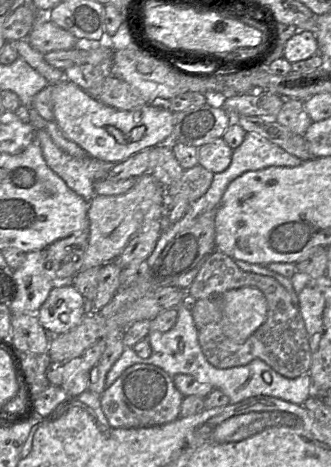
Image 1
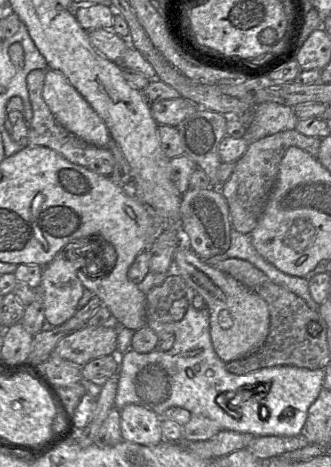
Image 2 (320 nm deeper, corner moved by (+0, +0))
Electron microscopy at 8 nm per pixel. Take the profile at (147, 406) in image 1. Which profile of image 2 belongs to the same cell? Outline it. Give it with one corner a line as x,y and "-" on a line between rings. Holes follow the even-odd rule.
127,404
119,412
123,440
146,446
162,442
162,416
136,404

